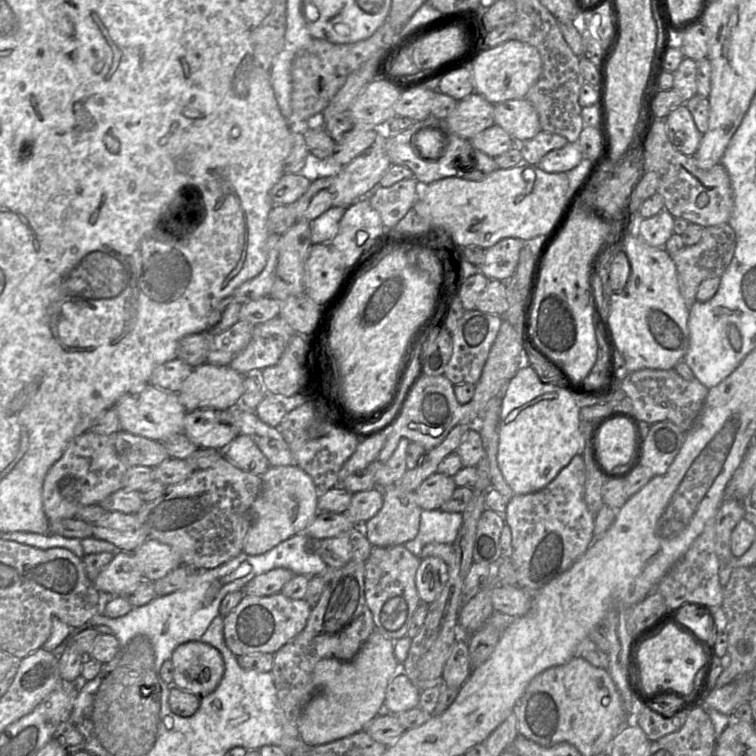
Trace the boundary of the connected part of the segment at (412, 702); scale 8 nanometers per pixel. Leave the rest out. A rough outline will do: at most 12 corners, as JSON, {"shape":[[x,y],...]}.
{"shape":[[398,671],[386,689],[392,714],[419,706],[421,691]]}

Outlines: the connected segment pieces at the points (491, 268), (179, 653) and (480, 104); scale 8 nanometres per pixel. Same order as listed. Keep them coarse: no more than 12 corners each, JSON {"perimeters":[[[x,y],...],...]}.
{"perimeters":[[[504,238],[477,266],[488,279],[510,279],[526,242]],[[179,645],[172,685],[201,698],[225,671],[219,650]],[[474,92],[445,120],[470,140],[495,125],[494,104]]]}

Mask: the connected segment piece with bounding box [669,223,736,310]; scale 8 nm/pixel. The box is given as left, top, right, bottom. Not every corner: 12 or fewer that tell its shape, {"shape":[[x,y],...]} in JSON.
{"shape":[[727,223],[669,254],[688,310],[700,283],[721,277],[736,238]]}

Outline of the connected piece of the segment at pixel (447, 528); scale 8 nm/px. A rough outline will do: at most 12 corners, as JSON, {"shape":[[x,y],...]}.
{"shape":[[422,510],[417,536],[404,544],[420,557],[430,543],[453,545],[460,512]]}

